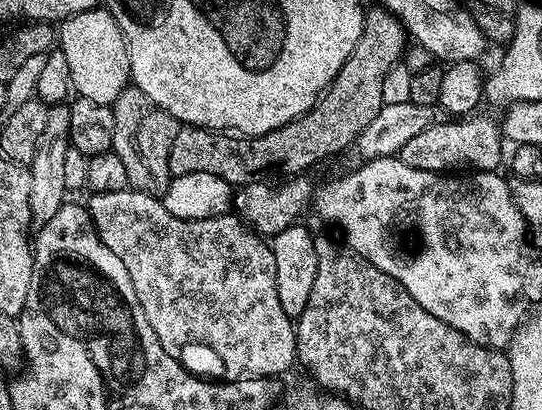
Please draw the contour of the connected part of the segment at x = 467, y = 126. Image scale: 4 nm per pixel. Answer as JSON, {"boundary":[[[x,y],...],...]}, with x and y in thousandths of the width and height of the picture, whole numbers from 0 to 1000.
{"boundary":[[[886,278],[804,300],[793,312],[780,315],[779,324],[758,337],[749,354],[742,354],[734,385],[764,412],[806,422],[841,422],[847,420],[847,407],[871,407],[873,420],[915,417],[923,398],[924,312],[915,290],[899,290]]]}

